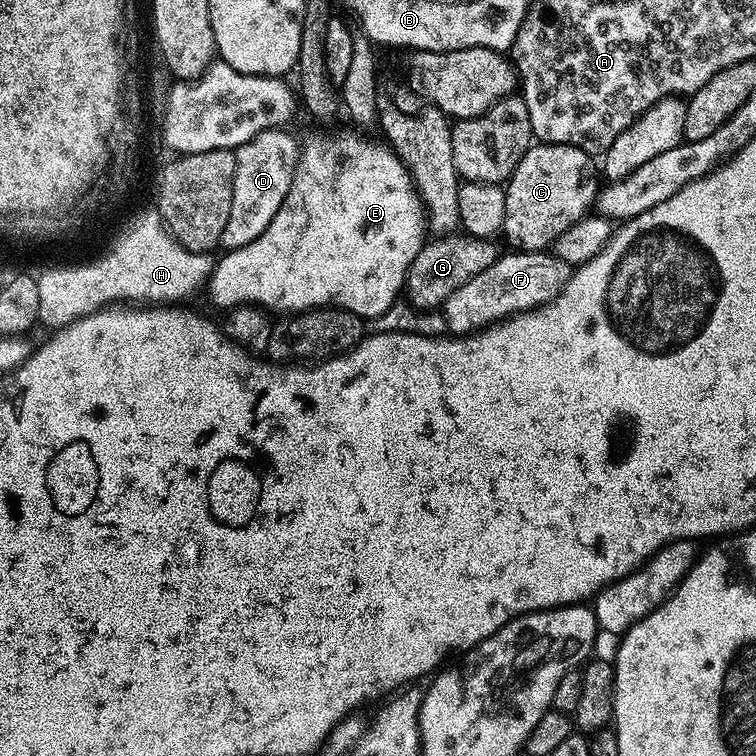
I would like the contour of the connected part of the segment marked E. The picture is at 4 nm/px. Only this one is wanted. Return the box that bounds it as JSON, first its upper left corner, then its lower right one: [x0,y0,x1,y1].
[206,140,426,318]

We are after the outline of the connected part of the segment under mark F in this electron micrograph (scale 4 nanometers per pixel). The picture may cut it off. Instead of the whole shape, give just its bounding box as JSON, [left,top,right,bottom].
[442,250,573,338]

